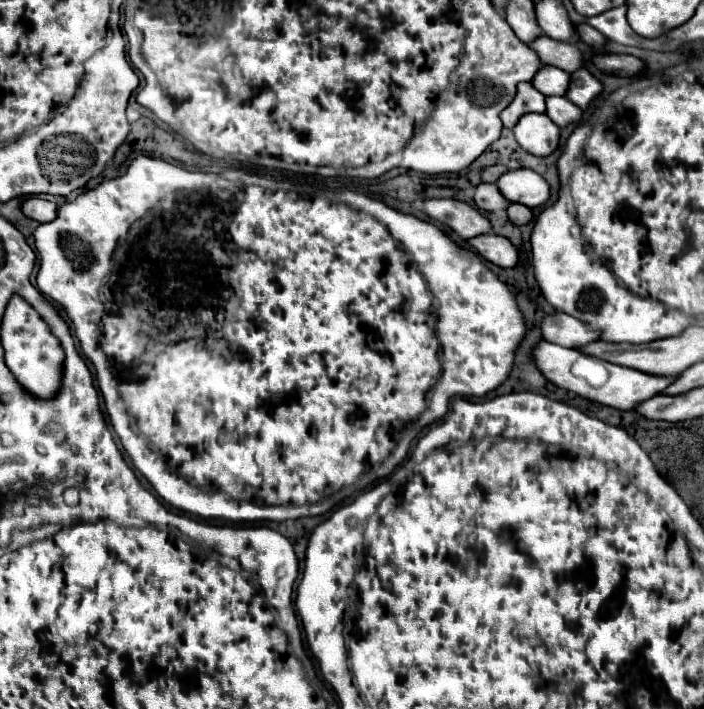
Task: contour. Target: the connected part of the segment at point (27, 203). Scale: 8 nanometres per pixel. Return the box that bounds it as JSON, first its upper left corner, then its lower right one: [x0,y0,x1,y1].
[21,196,57,222]

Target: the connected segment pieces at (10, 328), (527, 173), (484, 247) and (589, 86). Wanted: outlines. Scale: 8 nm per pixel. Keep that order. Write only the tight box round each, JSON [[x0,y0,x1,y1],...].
[[1,296,63,398],[497,168,551,208],[469,234,519,268],[567,70,603,110]]

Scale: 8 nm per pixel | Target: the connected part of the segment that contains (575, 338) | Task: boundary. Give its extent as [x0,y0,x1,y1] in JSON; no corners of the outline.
[541,312,601,348]

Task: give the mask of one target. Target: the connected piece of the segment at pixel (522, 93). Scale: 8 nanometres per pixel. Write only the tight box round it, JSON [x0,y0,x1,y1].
[501,82,545,128]

